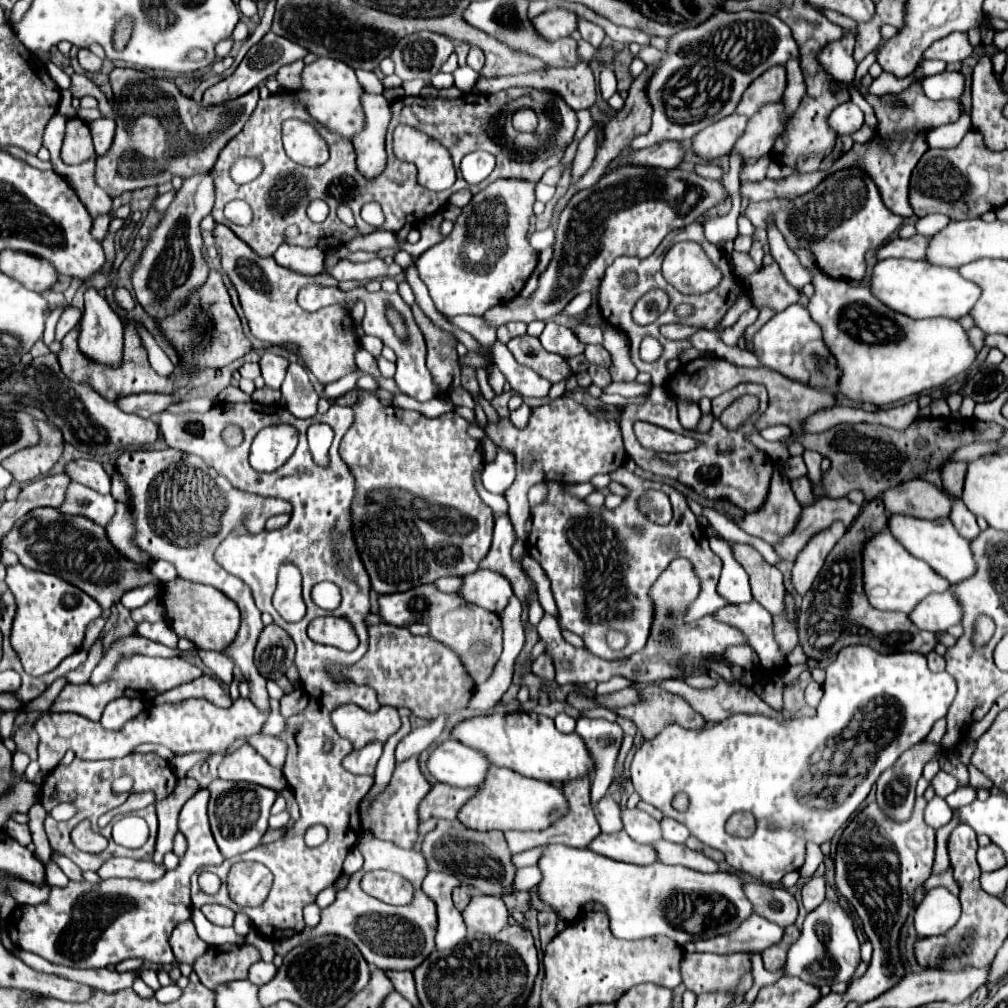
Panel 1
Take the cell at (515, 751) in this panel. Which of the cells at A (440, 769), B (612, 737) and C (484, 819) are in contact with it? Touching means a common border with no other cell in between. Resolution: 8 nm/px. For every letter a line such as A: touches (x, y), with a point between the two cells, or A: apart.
A: touches (473, 748)
B: touches (588, 750)
C: touches (526, 776)

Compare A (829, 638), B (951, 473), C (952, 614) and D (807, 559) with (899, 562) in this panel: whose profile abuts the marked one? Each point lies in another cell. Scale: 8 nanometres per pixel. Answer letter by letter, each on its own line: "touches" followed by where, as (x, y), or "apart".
A: touches (863, 580)
B: apart
C: touches (927, 596)
D: apart

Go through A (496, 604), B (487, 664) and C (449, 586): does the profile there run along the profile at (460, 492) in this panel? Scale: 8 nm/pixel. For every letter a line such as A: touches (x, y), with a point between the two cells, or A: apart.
A: touches (472, 572)
B: touches (408, 589)
C: touches (448, 576)

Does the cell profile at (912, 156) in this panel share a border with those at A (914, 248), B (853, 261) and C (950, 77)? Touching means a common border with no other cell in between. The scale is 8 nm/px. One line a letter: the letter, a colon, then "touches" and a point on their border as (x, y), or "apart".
A: apart
B: touches (876, 186)
C: touches (931, 98)

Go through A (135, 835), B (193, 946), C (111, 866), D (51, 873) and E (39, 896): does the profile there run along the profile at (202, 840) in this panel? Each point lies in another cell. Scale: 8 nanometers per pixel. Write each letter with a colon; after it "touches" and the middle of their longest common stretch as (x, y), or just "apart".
A: apart
B: touches (169, 936)
C: touches (135, 879)
D: touches (61, 887)
E: touches (40, 903)

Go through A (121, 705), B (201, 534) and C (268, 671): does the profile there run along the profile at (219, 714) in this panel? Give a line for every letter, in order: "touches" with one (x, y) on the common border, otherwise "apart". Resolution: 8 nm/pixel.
A: touches (124, 723)
B: touches (257, 706)
C: apart

